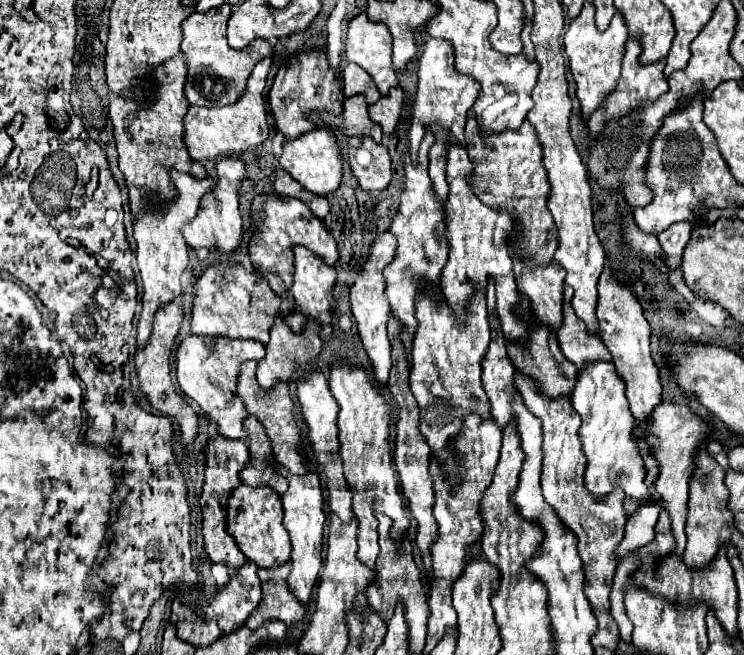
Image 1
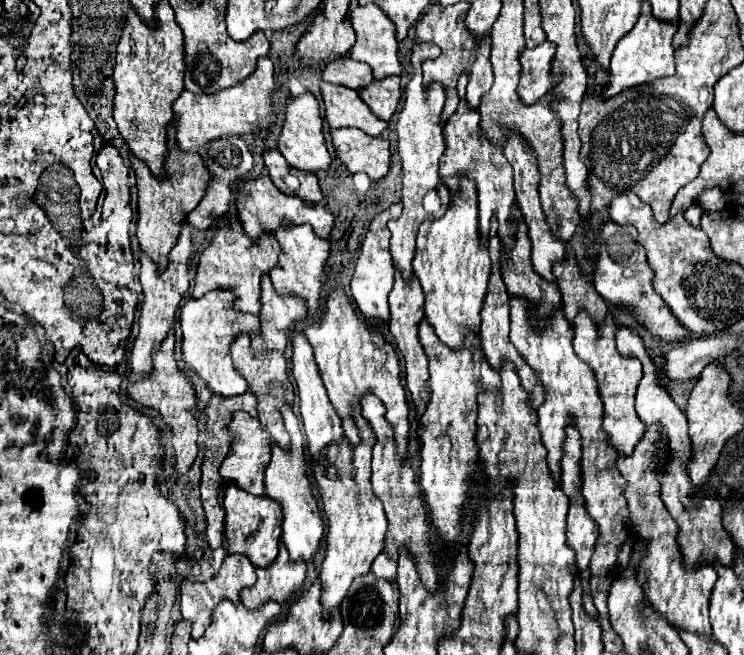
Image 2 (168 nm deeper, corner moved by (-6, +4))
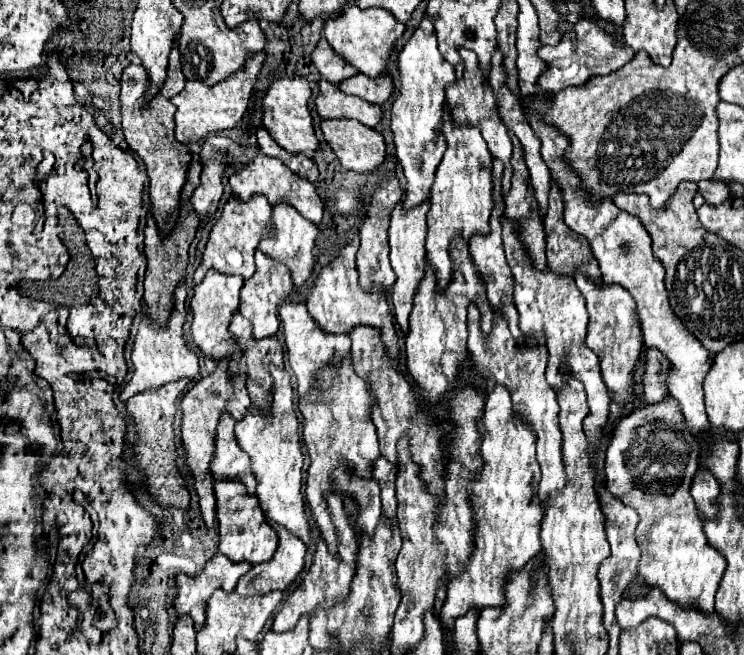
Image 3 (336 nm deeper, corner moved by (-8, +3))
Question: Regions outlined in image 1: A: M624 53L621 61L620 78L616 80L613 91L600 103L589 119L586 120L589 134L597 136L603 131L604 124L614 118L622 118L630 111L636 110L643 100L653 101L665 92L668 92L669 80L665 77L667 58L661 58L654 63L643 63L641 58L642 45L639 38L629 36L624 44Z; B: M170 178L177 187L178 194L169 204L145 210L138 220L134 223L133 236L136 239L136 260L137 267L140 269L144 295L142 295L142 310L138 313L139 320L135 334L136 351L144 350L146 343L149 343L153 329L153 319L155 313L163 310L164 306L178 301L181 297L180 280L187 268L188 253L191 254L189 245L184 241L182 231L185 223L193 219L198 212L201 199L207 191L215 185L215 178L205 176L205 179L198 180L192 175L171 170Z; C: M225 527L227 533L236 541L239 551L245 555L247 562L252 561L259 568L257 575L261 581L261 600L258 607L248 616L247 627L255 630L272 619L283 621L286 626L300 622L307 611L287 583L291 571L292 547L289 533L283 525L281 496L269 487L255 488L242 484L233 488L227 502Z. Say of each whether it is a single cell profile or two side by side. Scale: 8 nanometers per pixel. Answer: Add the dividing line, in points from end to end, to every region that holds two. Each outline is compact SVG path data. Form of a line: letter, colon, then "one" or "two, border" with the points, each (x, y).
A: one
B: one
C: two, border (289, 562), (278, 566), (259, 568)

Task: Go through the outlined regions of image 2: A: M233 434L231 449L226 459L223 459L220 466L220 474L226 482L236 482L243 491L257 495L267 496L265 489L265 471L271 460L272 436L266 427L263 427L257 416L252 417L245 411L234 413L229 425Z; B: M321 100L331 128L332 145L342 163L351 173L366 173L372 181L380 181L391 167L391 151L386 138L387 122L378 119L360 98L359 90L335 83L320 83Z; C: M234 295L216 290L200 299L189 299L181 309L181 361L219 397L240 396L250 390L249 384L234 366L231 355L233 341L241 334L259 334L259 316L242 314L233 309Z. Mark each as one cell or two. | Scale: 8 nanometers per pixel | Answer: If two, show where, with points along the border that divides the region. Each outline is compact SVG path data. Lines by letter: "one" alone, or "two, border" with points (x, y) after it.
A: one
B: two, border (331, 129), (353, 126), (360, 128), (371, 136), (383, 135)
C: one

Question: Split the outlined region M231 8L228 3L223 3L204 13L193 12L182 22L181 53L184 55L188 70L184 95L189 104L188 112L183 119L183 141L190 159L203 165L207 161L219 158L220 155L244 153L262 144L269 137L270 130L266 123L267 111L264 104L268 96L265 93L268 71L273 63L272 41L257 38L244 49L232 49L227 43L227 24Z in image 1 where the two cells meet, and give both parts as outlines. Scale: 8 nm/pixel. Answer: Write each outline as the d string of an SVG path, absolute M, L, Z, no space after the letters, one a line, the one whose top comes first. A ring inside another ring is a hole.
M228 3L201 12L193 12L182 22L181 53L187 65L184 95L188 104L199 107L221 107L234 103L242 93L250 75L261 59L271 57L272 41L254 39L244 49L232 49L227 43L227 24L231 15Z
M265 57L255 65L250 78L244 88L244 93L232 104L221 107L199 107L189 104L184 123L183 141L188 156L193 161L203 165L212 161L220 155L239 155L264 142L269 136L269 125L266 123L267 111L264 107L268 94L266 85L268 83L268 71L273 60Z

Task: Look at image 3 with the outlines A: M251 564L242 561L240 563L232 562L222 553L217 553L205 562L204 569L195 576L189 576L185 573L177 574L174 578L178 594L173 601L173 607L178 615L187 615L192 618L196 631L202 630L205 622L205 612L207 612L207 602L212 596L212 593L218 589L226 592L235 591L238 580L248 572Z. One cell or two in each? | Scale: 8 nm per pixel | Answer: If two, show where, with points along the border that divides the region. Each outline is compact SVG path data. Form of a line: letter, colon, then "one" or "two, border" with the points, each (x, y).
A: one

